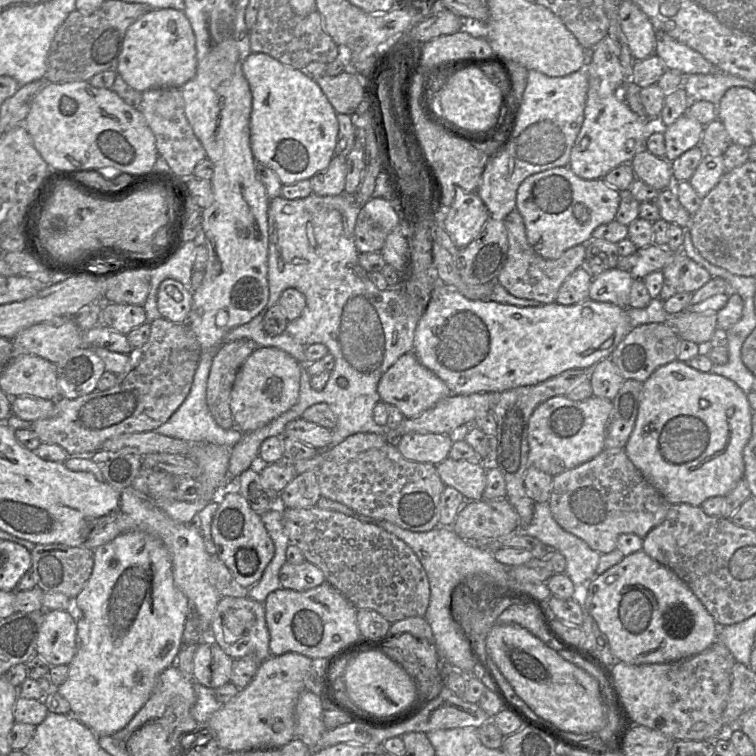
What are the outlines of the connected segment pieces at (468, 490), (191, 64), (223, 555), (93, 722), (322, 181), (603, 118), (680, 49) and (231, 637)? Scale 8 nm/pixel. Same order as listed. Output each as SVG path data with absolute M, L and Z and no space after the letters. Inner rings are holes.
M447 457L436 465L436 470L442 482L458 490L467 501L483 499L486 469L477 461L453 460Z
M150 9L126 30L116 73L138 92L152 88L181 88L196 74L195 36L182 37L181 30L192 30L184 11Z
M237 483L231 489L226 489L216 501L218 508L212 520L211 536L217 556L229 569L237 583L243 587L251 588L259 582L275 554L273 540L269 536L261 516L250 507L247 500L238 492ZM242 548L253 549L258 555L259 565L252 575L244 575L237 568L236 554Z
M129 531L118 535L112 541L94 550L94 567L90 579L82 592L75 598L74 605L69 611L77 613L77 616L75 615L77 621L76 653L72 661L68 664L69 673L66 681L56 687L56 691L69 702L71 708L70 714L90 728L97 738L109 736L122 730L141 710L149 700L159 675L176 660L182 648L185 623L191 614L191 603L174 583L171 556L164 544L159 539L147 533ZM137 672L141 672L143 675L140 682L135 681L135 674Z
M334 156L328 167L310 179L312 192L318 196L337 196L344 193L346 158Z
M589 78L584 120L570 154L568 167L586 180L603 178L614 168L630 163L637 152L645 149L649 136L663 132L664 125L659 117L648 118L634 113L620 94L600 97L599 78Z
M656 32L656 36L655 54L664 62L666 69L678 70L683 75L723 73L718 67L687 45L672 39L664 33Z
M222 597L211 622L209 638L234 660L252 657L263 662L271 656L270 634L266 623L264 603L257 602L250 597Z

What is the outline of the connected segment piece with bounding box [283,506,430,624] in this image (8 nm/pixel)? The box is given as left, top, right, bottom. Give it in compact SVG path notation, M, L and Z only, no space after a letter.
M317 506L284 508L283 526L290 544L302 551L306 561L320 568L326 582L338 589L357 609L374 610L391 624L409 617L424 617L430 601L427 574L413 550L393 534L377 525Z

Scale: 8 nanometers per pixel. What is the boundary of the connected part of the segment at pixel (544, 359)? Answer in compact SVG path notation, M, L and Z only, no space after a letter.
M434 269L431 298L417 324L414 335L413 352L420 364L435 373L448 386L452 395L470 395L486 392L501 393L520 386L539 384L569 369L591 369L599 361L609 358L612 352L632 329L627 314L627 308L622 308L608 302L597 302L592 299L586 299L572 305L562 305L553 302L542 304L538 307L519 307L496 301L470 300L460 294L456 289L446 285L436 276Z

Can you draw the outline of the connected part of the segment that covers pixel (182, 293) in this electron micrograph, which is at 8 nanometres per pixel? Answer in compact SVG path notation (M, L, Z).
M165 279L158 288L157 309L161 316L174 323L184 323L192 306L192 291L174 279Z

